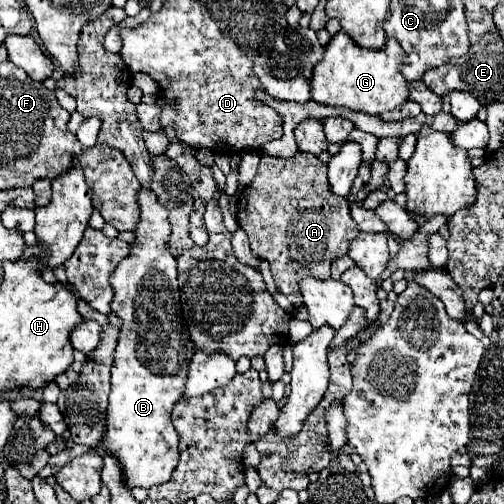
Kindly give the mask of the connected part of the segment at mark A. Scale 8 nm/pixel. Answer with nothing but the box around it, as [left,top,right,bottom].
[237,151,359,307]

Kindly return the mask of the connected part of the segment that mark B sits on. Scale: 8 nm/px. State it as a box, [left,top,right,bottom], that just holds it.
[103,189,195,489]

